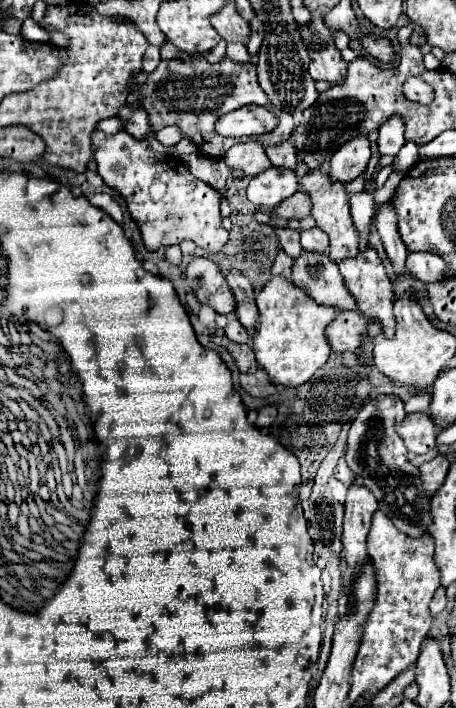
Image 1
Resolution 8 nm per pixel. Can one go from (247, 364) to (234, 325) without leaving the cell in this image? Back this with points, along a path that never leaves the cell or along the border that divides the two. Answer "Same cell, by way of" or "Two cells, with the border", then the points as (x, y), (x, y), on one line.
Two cells, with the border (225, 335), (235, 343), (248, 344)

